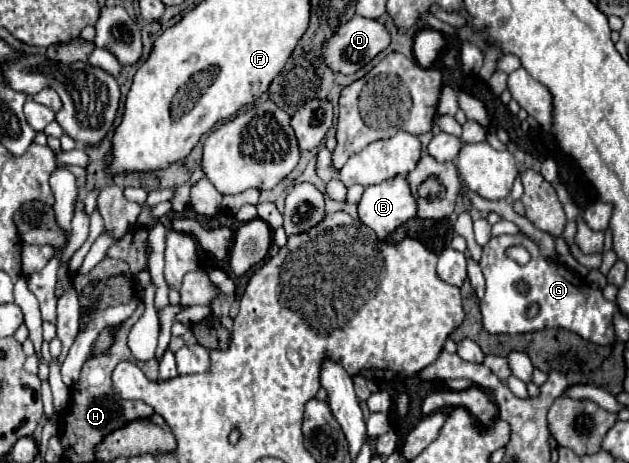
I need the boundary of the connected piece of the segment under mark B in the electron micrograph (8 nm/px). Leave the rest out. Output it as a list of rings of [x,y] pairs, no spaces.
[[[403,175],[367,187],[359,203],[361,223],[371,227],[379,239],[385,239],[391,231],[415,215],[417,201]]]

